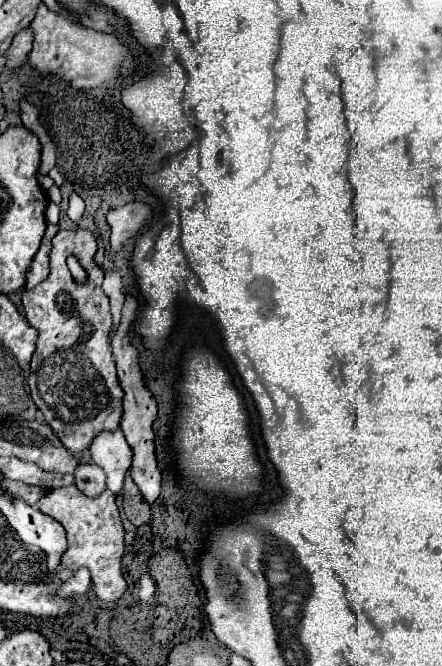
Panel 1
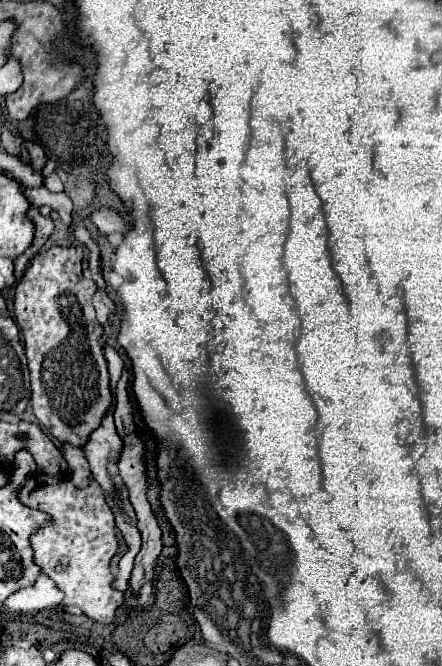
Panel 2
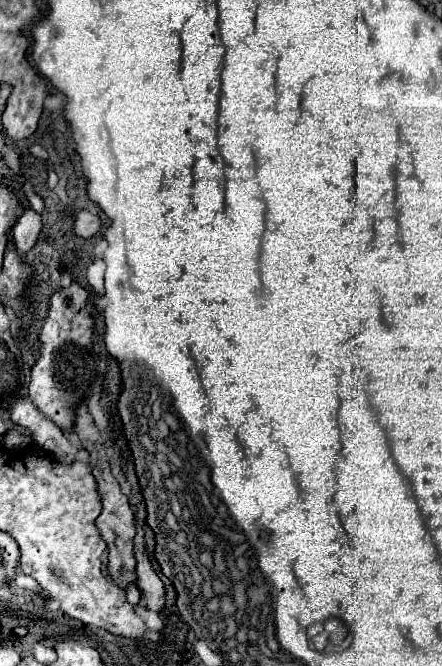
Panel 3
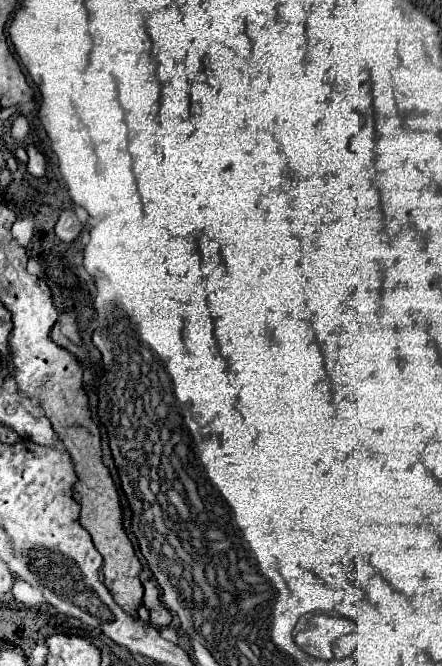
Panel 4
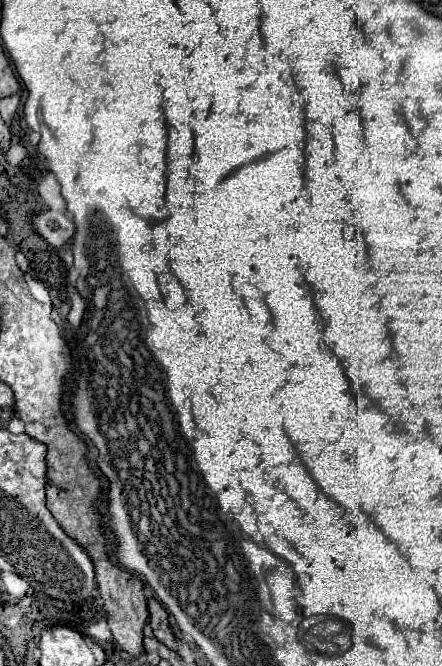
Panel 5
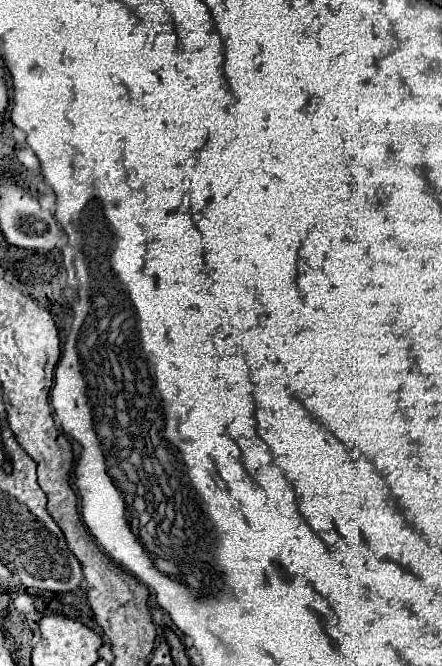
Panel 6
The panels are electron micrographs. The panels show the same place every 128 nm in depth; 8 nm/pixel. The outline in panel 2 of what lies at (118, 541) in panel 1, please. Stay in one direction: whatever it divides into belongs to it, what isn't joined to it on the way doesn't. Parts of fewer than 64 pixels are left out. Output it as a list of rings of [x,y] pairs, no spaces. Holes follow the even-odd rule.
[[[34,472],[18,490],[18,500],[22,504],[50,516],[48,524],[42,524],[30,534],[30,546],[34,552],[34,564],[38,564],[64,592],[62,604],[82,608],[82,612],[94,622],[112,624],[116,620],[116,610],[124,602],[124,594],[110,588],[114,580],[110,558],[118,550],[118,540],[114,514],[106,504],[100,484],[90,476],[86,488],[76,488],[64,474]]]

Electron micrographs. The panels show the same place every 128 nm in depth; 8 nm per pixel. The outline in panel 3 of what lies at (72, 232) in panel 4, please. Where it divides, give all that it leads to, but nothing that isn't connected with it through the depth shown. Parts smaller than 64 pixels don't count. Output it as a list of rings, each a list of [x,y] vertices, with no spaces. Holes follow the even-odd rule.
[[[80,210],[74,218],[74,226],[72,226],[74,234],[80,238],[92,238],[94,234],[98,234],[102,230],[100,226],[100,218],[96,214],[90,214],[88,210]]]

